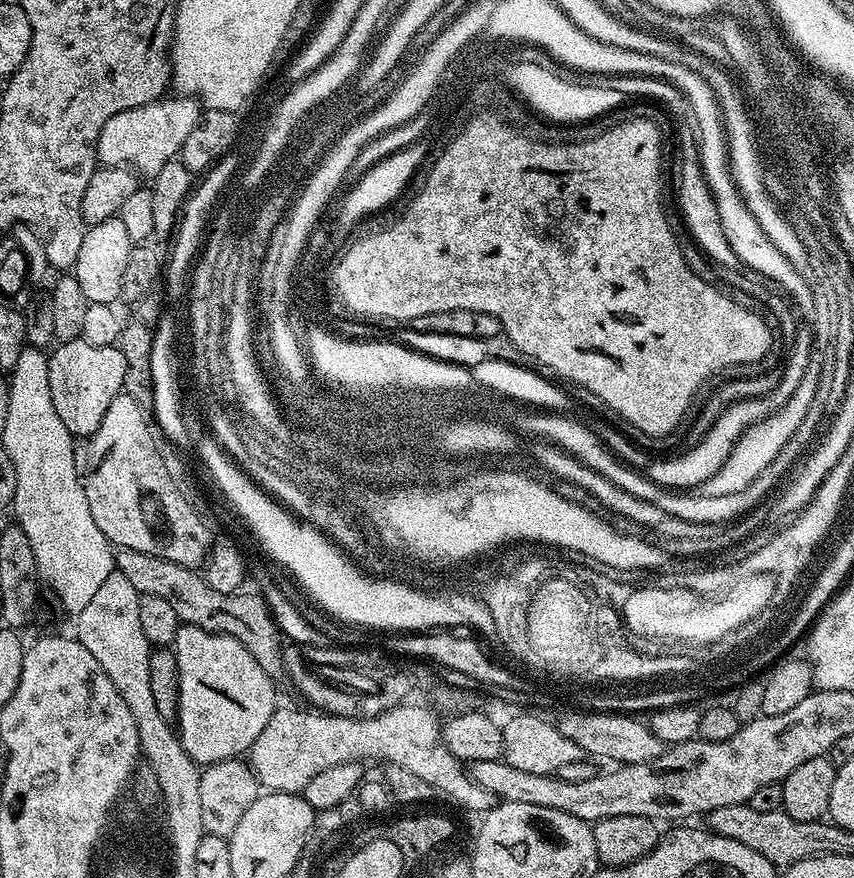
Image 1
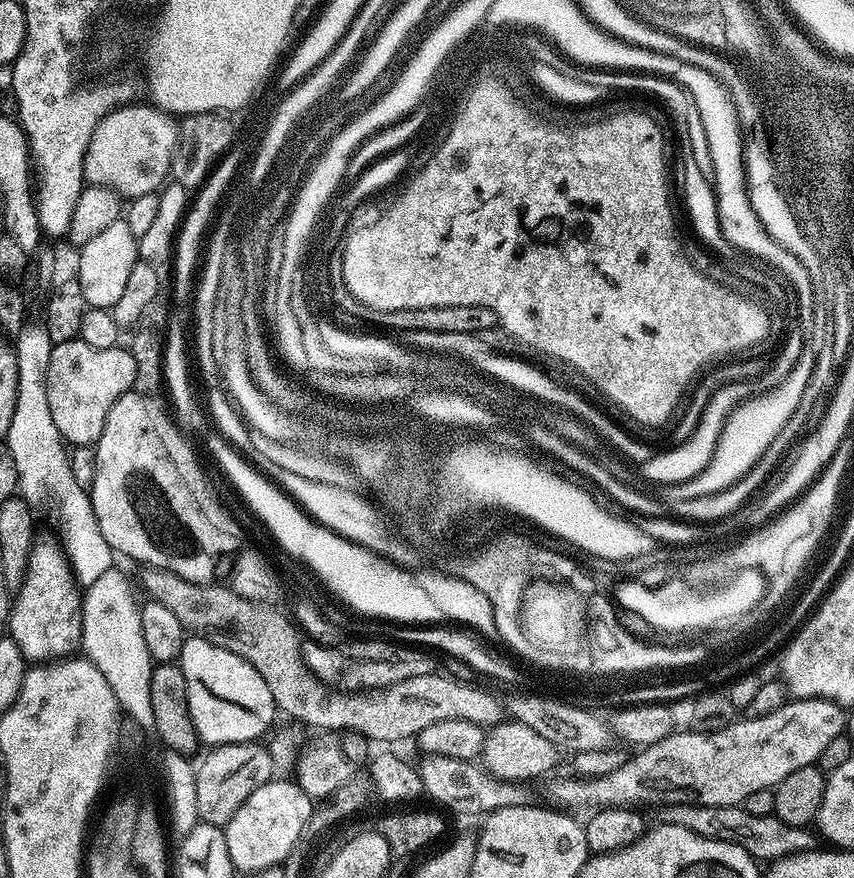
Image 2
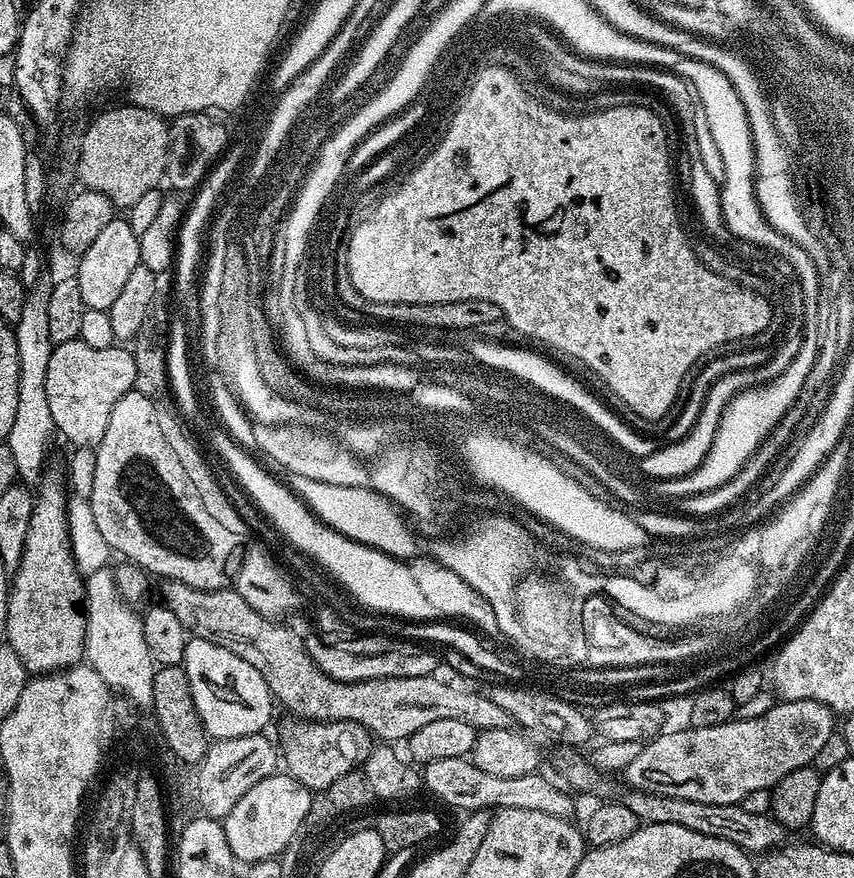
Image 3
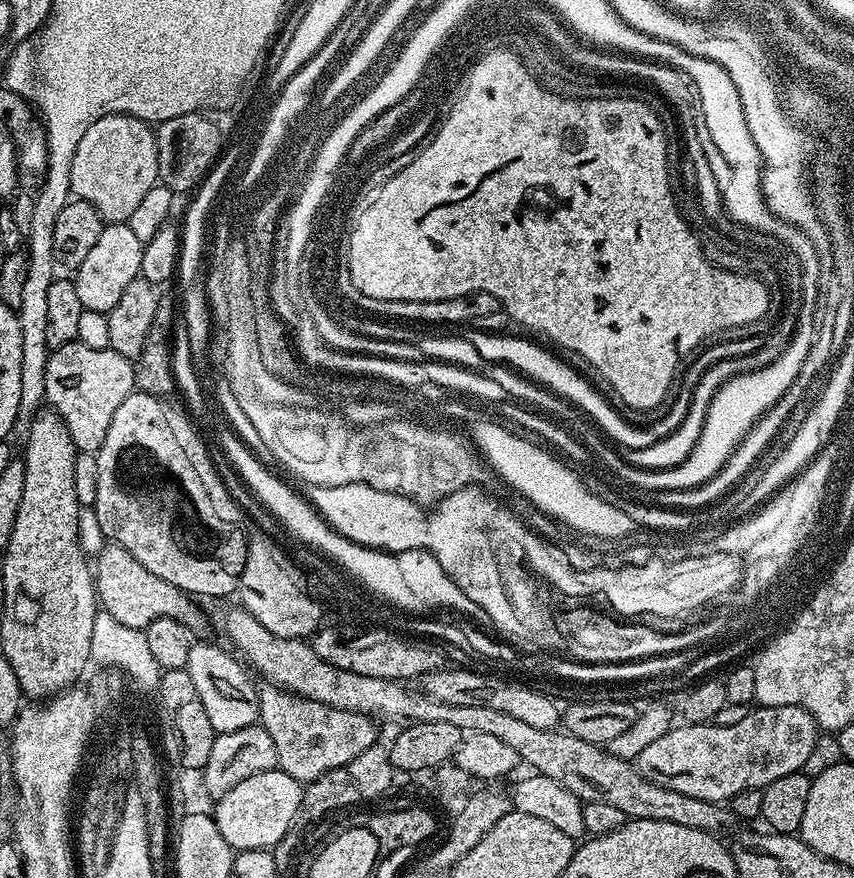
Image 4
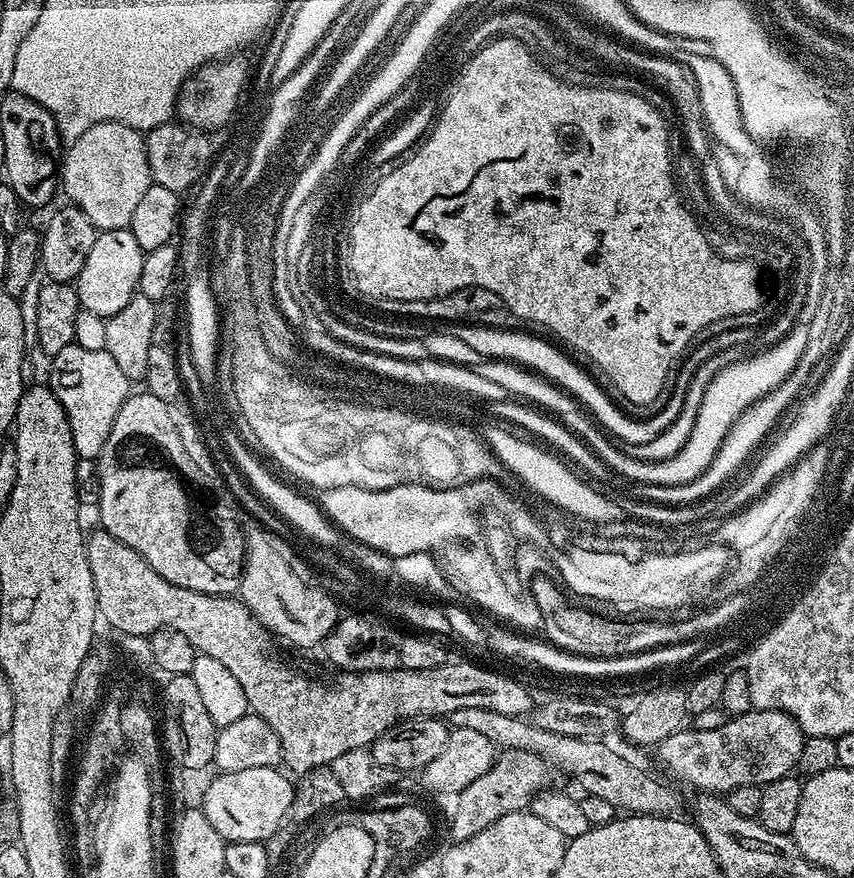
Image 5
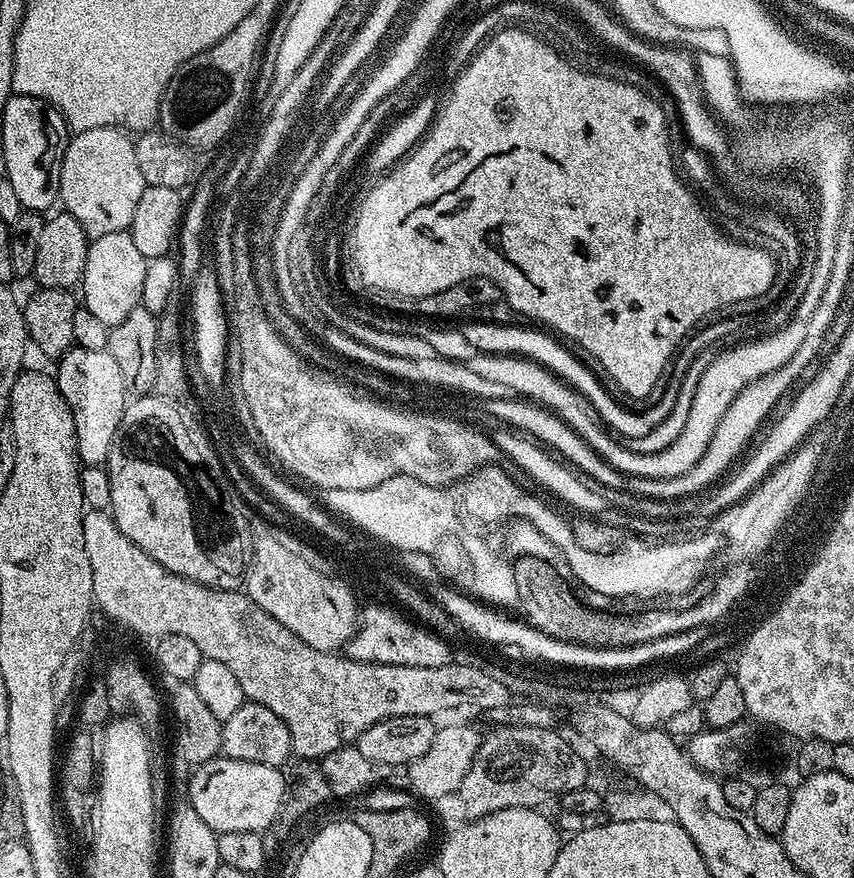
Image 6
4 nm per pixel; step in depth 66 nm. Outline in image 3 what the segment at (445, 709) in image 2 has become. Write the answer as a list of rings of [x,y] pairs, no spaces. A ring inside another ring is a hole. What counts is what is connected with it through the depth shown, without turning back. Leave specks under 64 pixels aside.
[[[164,580],[161,585],[163,607],[174,610],[178,622],[182,622],[182,626],[186,626],[195,639],[214,642],[230,650],[230,654],[238,654],[242,662],[250,662],[250,666],[262,674],[262,679],[272,692],[273,701],[279,707],[281,704],[289,708],[293,717],[358,722],[373,737],[380,739],[381,736],[384,742],[407,741],[414,730],[422,730],[422,726],[430,726],[430,722],[439,722],[441,718],[466,722],[466,726],[474,726],[480,732],[513,727],[512,716],[506,714],[502,706],[490,702],[487,694],[480,693],[479,696],[468,688],[447,684],[439,680],[436,674],[422,678],[378,678],[362,682],[342,682],[330,678],[310,658],[301,633],[287,628],[279,619],[265,616],[231,587],[198,590],[177,580]]]

